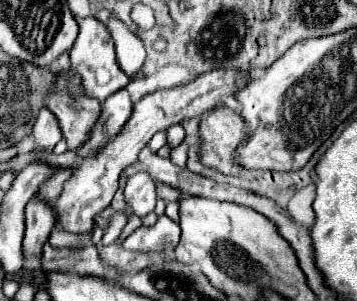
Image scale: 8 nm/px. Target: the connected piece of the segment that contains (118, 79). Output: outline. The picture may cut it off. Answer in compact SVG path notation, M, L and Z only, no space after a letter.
M95 17L79 19L79 35L75 39L75 45L69 51L71 55L71 67L83 77L83 89L89 97L95 97L99 101L113 95L113 91L119 91L121 87L127 87L129 77L121 71L117 57L115 57L115 45L111 39L109 29Z

